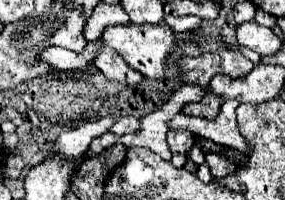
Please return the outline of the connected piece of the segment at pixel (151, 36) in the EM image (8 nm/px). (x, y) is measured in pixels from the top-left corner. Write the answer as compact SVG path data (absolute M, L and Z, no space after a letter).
M165 22L159 24L117 24L117 26L107 26L101 34L101 42L111 46L131 68L135 68L137 72L141 72L145 78L151 80L163 80L163 68L165 68L165 58L167 52L171 52L177 46L175 34L171 28L167 28Z

